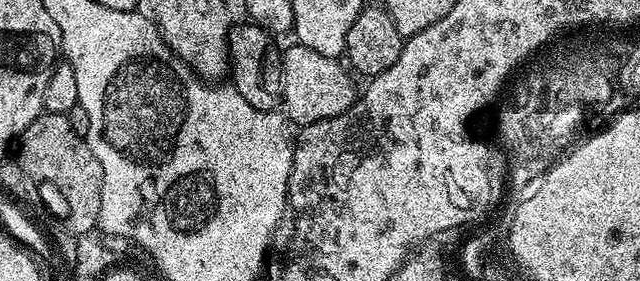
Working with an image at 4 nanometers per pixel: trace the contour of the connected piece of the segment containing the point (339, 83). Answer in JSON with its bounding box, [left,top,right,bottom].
[281,44,357,128]

